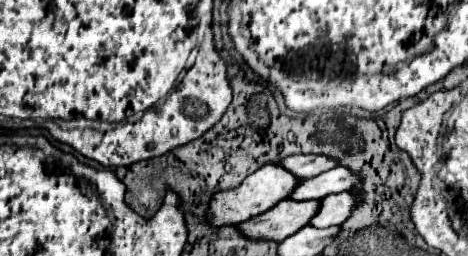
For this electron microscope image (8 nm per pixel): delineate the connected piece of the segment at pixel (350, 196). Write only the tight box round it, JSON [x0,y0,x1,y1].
[310,191,362,227]

